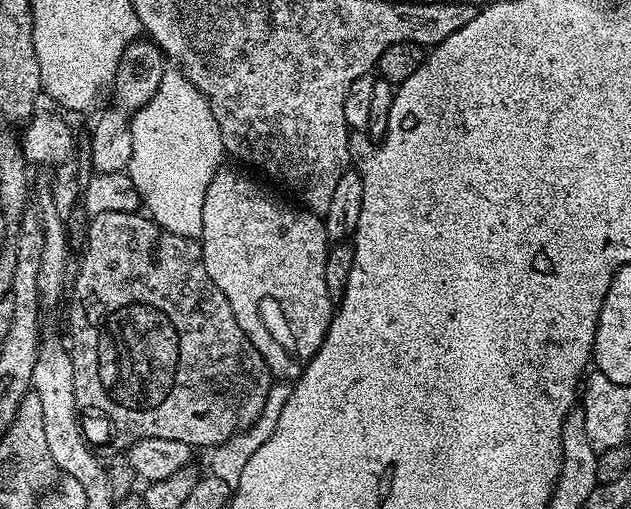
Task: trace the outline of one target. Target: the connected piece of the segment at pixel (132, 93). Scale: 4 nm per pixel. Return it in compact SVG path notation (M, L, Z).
M137 38L128 45L122 58L118 62L116 71L116 83L110 89L110 100L116 103L116 108L108 108L96 120L96 125L91 125L92 142L93 142L93 166L97 173L103 172L124 172L127 169L130 158L132 157L132 128L130 125L130 114L136 113L143 104L155 94L162 74L166 70L165 55L152 43L148 38Z

